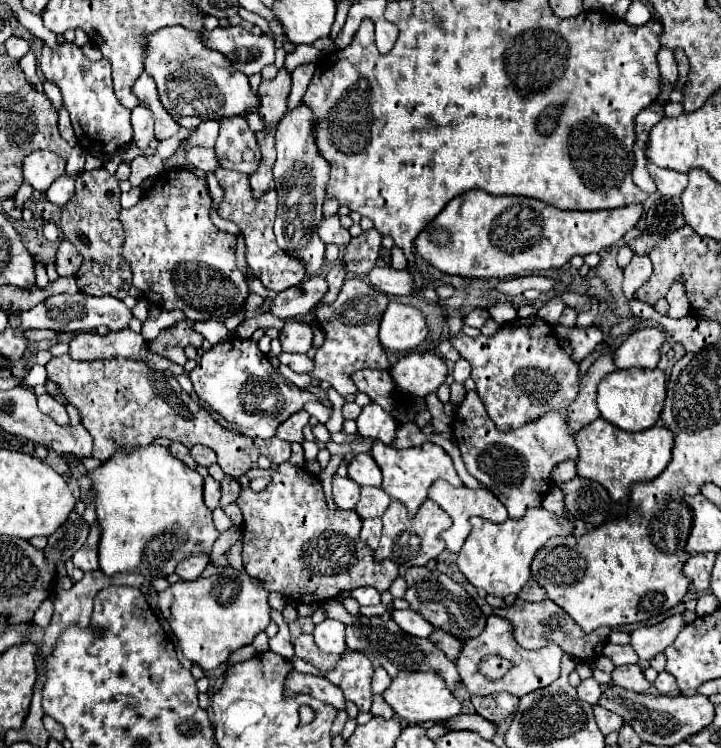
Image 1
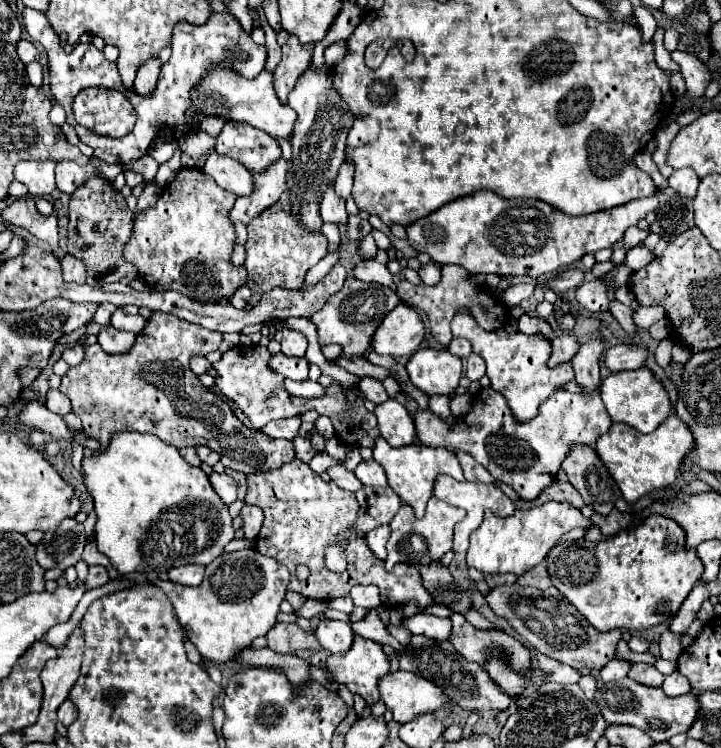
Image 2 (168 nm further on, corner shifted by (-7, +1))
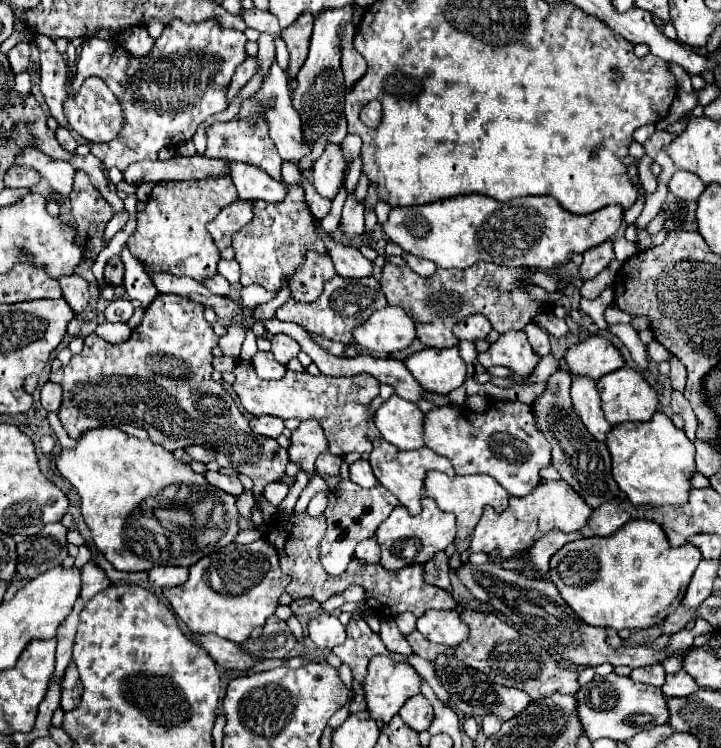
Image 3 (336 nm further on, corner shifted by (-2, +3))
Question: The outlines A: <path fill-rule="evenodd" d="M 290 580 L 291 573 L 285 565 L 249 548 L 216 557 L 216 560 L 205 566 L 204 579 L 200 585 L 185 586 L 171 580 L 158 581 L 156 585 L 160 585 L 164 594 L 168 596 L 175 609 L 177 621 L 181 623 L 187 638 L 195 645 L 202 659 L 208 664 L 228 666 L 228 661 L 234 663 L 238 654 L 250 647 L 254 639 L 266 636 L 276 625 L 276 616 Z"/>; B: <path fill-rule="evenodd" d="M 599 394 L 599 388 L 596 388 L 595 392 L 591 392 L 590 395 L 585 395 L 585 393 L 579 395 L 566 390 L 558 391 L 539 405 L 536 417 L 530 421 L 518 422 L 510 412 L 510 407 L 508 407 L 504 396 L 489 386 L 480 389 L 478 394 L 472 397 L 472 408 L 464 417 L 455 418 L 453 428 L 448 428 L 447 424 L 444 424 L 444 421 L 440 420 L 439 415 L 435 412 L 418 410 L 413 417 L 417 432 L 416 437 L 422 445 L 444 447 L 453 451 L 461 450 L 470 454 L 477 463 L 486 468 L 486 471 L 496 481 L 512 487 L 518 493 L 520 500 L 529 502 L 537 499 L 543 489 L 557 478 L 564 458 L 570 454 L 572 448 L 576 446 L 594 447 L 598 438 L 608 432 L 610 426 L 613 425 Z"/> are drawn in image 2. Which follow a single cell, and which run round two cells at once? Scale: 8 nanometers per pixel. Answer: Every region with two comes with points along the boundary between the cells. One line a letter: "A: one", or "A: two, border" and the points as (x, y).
A: one
B: one

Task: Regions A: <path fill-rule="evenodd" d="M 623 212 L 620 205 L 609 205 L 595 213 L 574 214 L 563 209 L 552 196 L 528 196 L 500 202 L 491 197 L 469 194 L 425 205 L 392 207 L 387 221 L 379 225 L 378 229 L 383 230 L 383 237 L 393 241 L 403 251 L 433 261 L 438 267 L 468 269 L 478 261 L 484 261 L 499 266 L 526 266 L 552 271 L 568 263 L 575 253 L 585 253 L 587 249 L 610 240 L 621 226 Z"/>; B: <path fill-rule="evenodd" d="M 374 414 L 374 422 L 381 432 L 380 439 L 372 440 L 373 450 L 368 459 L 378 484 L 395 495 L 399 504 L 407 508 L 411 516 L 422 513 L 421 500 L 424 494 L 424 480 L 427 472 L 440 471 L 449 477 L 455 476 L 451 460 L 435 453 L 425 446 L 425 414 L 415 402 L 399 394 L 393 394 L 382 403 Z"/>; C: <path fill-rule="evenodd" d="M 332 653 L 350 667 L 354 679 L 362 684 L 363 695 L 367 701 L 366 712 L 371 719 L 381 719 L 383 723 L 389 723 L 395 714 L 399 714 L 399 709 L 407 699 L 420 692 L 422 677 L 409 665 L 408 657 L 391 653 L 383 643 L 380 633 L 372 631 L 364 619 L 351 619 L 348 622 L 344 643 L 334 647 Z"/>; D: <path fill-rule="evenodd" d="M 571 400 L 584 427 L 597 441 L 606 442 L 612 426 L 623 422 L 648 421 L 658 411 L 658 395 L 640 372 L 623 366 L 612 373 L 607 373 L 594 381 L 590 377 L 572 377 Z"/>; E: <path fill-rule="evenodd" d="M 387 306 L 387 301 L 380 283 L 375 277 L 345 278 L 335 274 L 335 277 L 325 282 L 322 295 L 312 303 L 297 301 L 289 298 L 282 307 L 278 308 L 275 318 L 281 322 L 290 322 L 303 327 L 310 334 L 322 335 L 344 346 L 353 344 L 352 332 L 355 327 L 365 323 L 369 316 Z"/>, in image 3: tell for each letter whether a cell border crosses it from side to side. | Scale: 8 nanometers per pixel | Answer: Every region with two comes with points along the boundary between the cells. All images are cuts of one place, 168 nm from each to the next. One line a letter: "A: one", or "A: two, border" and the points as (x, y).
A: one
B: two, border (382, 438), (402, 449), (414, 449), (424, 446)
C: two, border (407, 662), (400, 662), (387, 654), (375, 654), (368, 661), (362, 684)
D: two, border (596, 381), (603, 416), (612, 425)
E: one

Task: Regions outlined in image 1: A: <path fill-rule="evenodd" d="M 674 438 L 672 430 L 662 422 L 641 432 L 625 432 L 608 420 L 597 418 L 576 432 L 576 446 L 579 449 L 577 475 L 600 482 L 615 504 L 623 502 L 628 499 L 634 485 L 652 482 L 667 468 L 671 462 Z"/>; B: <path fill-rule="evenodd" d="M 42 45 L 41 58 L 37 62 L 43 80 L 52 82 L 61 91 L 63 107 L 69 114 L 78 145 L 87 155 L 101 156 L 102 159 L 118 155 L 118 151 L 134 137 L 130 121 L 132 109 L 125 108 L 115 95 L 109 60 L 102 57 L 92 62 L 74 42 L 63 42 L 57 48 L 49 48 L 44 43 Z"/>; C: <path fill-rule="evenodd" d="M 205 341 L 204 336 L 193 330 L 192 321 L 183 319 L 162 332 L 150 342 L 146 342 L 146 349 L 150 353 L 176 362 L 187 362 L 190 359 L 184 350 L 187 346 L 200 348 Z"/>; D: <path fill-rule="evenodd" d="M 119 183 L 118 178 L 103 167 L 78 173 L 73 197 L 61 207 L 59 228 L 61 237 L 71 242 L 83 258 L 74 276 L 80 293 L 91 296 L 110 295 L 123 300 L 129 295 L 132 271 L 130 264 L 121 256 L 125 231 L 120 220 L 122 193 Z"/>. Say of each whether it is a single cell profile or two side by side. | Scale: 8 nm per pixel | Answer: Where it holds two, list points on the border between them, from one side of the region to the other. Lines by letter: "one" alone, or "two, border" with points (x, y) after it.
A: one
B: one
C: one
D: one

